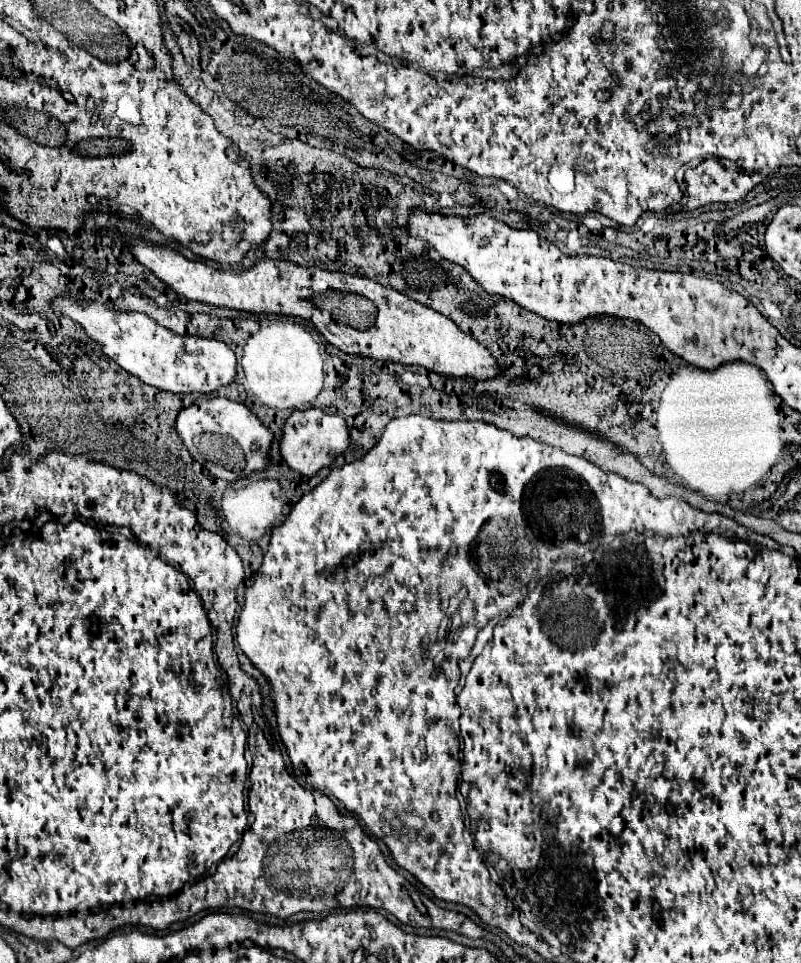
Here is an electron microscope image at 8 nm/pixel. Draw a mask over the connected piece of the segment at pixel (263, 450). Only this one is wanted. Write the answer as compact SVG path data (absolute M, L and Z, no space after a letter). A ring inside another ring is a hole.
M221 396L197 400L195 404L181 408L175 420L175 428L189 454L215 478L235 482L239 478L245 478L243 474L249 476L251 472L263 470L267 466L267 454L273 434L241 402L233 402Z

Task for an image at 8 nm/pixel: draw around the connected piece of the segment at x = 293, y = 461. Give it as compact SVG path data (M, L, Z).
M309 408L309 410L297 410L285 420L279 452L285 464L293 472L313 476L323 466L329 466L347 446L349 446L349 430L345 426L345 420L341 416L323 412L321 408Z

